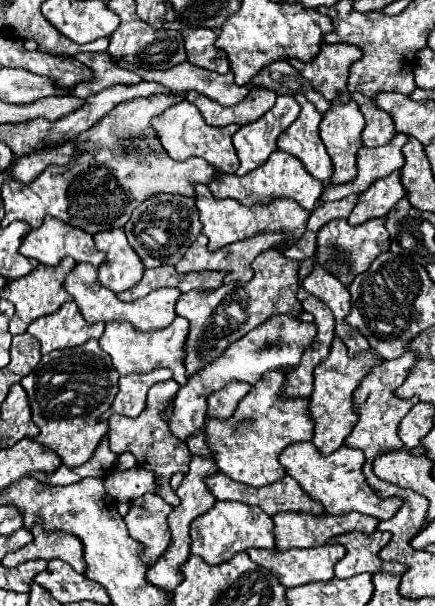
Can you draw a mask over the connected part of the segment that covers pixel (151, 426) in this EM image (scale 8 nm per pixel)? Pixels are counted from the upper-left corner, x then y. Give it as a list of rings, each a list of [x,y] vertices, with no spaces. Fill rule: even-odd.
[[[168,380],[168,382],[160,382],[158,386],[152,386],[152,390],[148,392],[148,402],[144,412],[140,414],[140,418],[124,418],[124,416],[112,416],[110,418],[110,430],[108,430],[110,446],[116,454],[122,452],[132,452],[138,458],[140,466],[146,466],[150,470],[154,470],[154,474],[158,474],[158,478],[162,478],[162,486],[158,486],[158,496],[162,496],[168,504],[178,506],[180,498],[176,496],[176,492],[170,488],[170,476],[176,472],[186,472],[188,464],[190,464],[190,450],[186,448],[186,444],[176,438],[170,432],[170,426],[164,422],[164,418],[160,416],[162,406],[166,406],[166,402],[170,402],[176,392],[178,392],[178,382]]]

